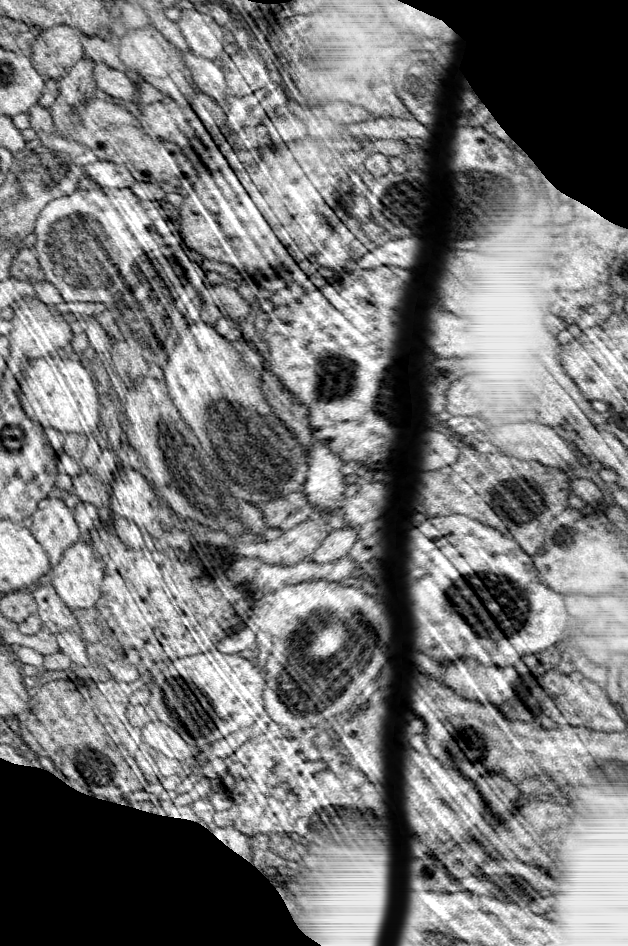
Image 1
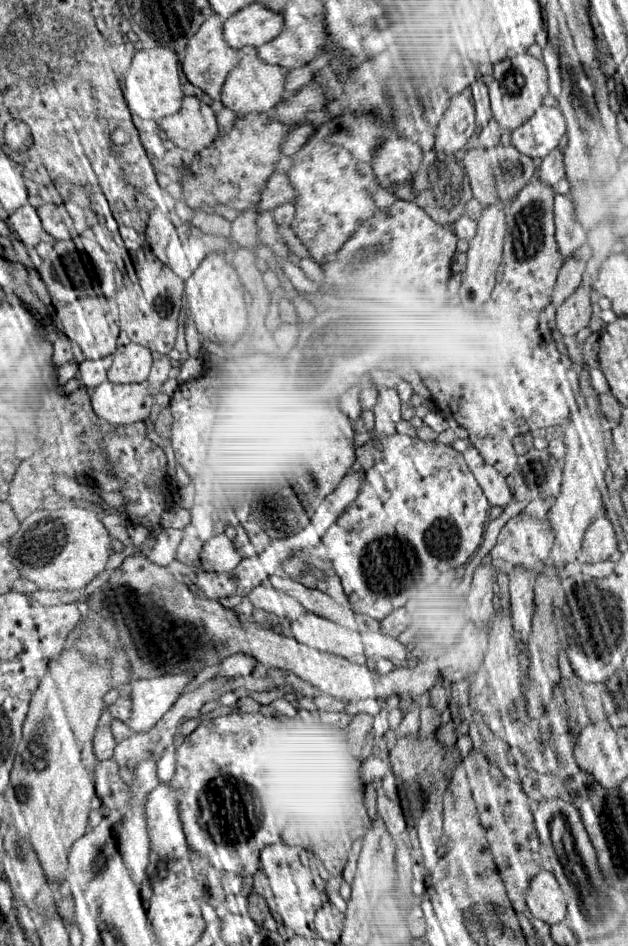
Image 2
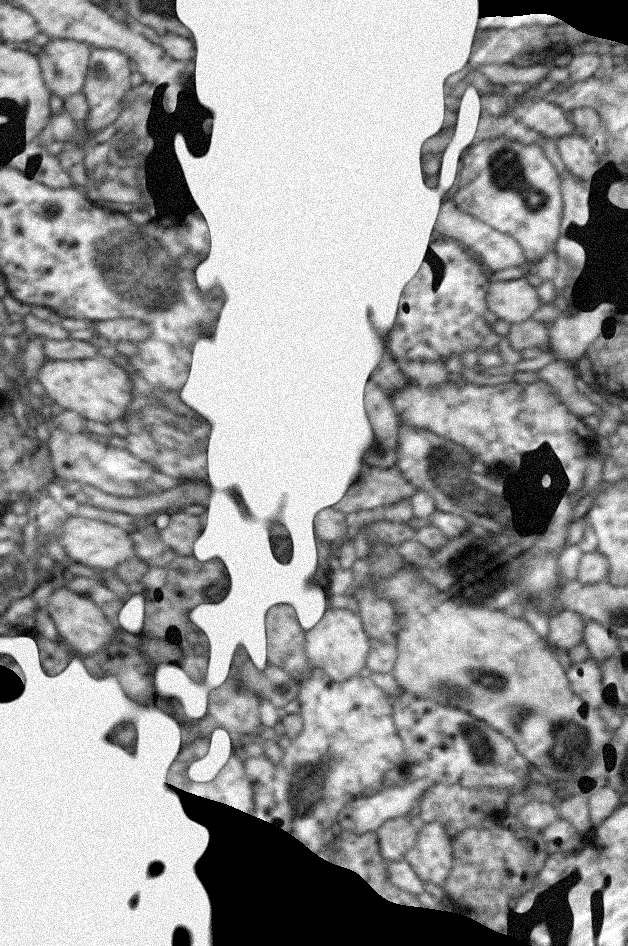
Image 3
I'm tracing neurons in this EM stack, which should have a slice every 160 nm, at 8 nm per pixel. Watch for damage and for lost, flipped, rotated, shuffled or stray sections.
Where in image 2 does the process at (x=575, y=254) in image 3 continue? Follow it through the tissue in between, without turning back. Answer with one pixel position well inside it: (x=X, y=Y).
(x=167, y=637)

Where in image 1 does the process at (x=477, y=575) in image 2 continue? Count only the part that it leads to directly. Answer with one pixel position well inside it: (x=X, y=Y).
(x=451, y=336)

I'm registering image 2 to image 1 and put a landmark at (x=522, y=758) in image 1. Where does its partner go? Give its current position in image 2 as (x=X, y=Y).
(x=105, y=908)

